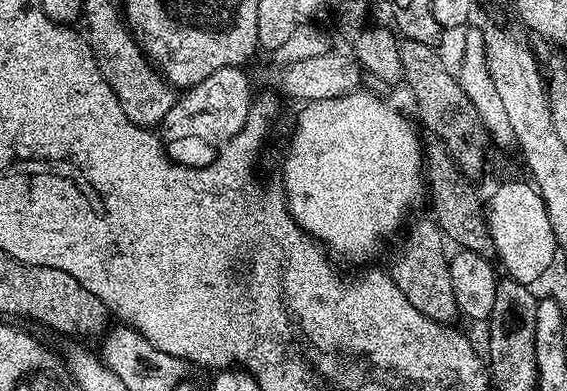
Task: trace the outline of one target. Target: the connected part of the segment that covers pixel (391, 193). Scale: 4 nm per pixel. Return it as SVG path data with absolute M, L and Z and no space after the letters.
M355 91L346 93L338 98L318 99L309 101L296 117L296 130L288 141L288 154L284 157L284 185L282 192L284 200L288 202L288 210L305 233L309 233L313 241L323 243L333 254L341 253L344 257L368 257L380 245L383 237L388 237L400 224L403 226L409 220L408 212L426 189L424 180L424 158L422 156L422 137L416 134L417 126L407 121L396 109L391 109L384 101L379 101L372 93Z

